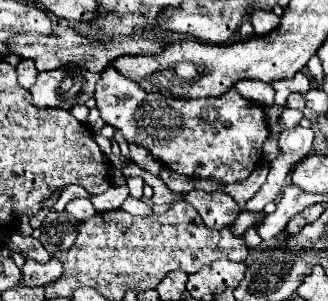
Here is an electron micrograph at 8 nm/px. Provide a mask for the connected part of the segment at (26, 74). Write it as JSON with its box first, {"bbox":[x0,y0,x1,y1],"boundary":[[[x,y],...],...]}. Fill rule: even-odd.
{"bbox":[18,62,34,88],"boundary":[[[22,62],[22,66],[18,68],[18,74],[20,74],[20,82],[24,88],[30,88],[32,86],[32,74],[34,74],[34,66],[32,62]]]}

